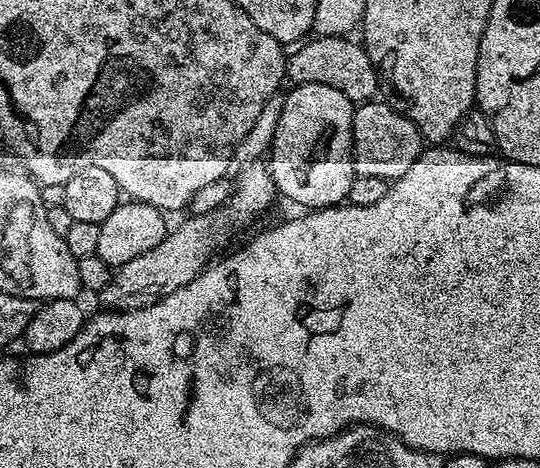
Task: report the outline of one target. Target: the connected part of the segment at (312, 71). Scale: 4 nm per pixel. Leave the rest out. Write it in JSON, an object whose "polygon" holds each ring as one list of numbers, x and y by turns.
{"polygon":[[315,35,300,42,292,50,296,51,287,55,286,78,295,85,329,85,333,89,341,89,341,93,356,105,374,100,378,96,375,94,379,91,379,83,381,87,381,76,373,61,369,61,362,42,355,40,354,43,353,40,341,35]]}

